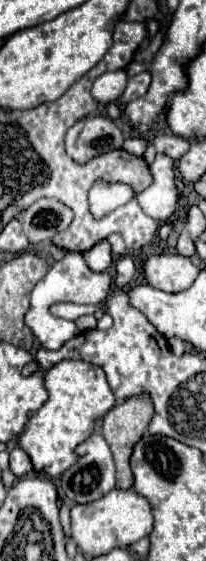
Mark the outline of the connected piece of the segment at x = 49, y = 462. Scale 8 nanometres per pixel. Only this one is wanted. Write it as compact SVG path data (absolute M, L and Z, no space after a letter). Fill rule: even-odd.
M63 360L45 374L49 400L31 416L25 432L19 436L19 446L31 456L35 472L57 478L77 462L75 448L95 432L95 422L117 404L105 372L95 364L81 360Z

